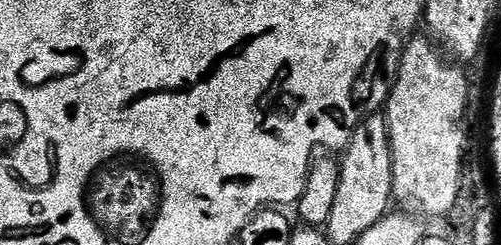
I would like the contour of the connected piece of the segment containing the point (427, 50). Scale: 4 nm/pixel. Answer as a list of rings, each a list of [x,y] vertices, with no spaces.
[[[419,38],[408,39],[403,59],[399,63],[395,88],[385,104],[393,157],[393,199],[404,212],[414,213],[419,217],[447,217],[450,216],[459,196],[459,181],[465,171],[463,142],[466,141],[467,135],[463,132],[463,118],[467,115],[467,75],[461,68],[454,67],[459,66],[454,62],[446,63],[443,60],[444,52],[430,38]]]

